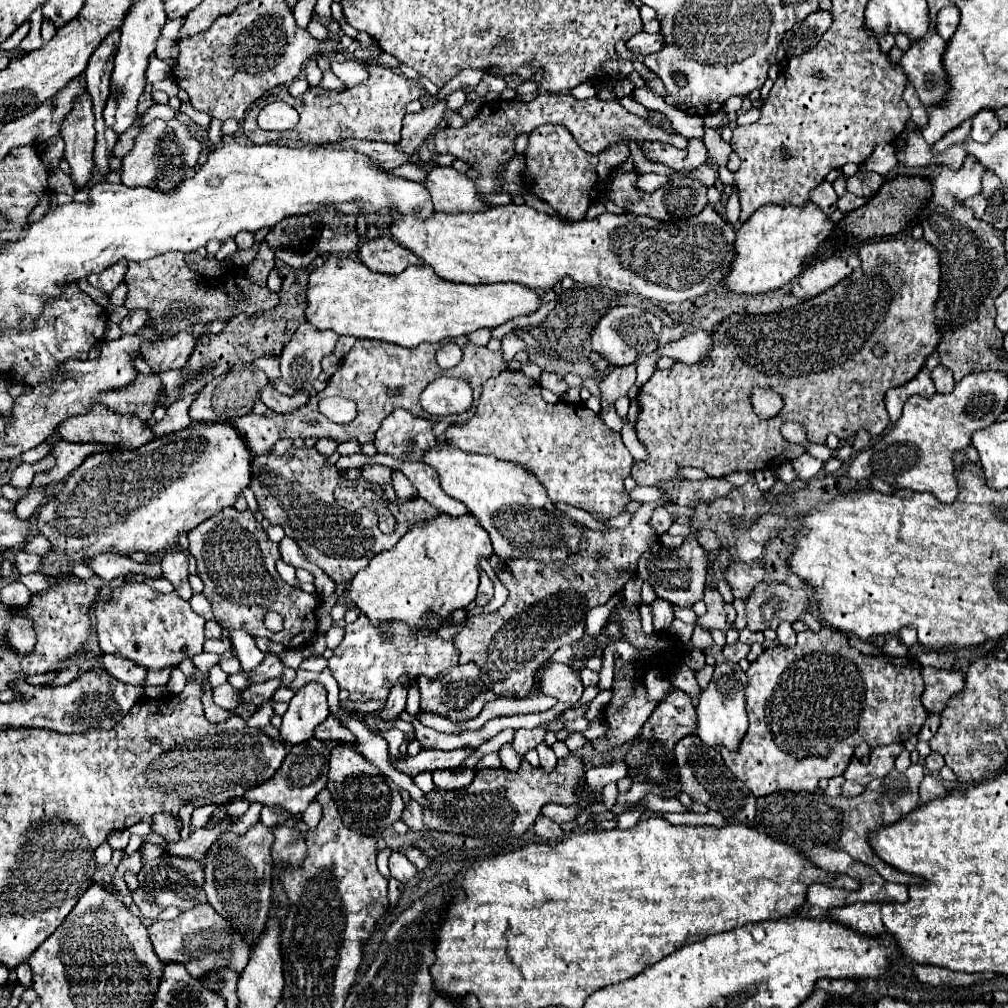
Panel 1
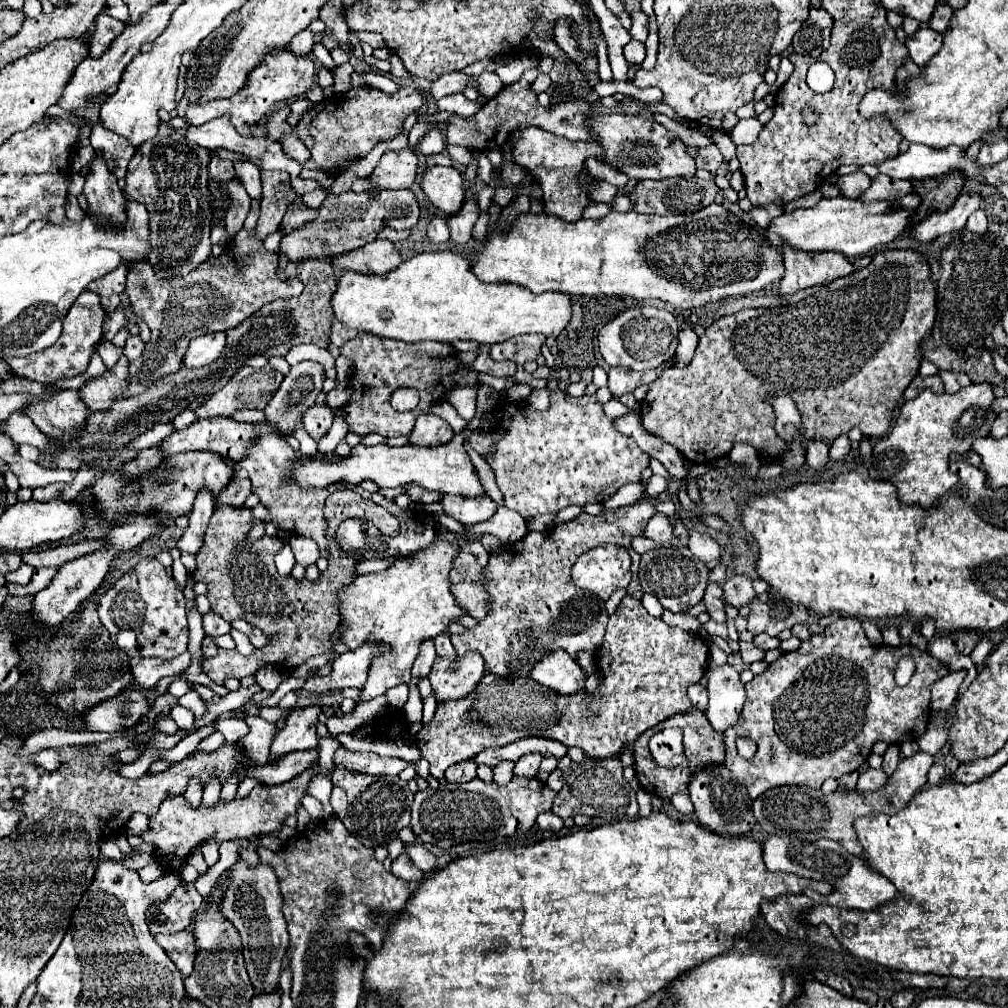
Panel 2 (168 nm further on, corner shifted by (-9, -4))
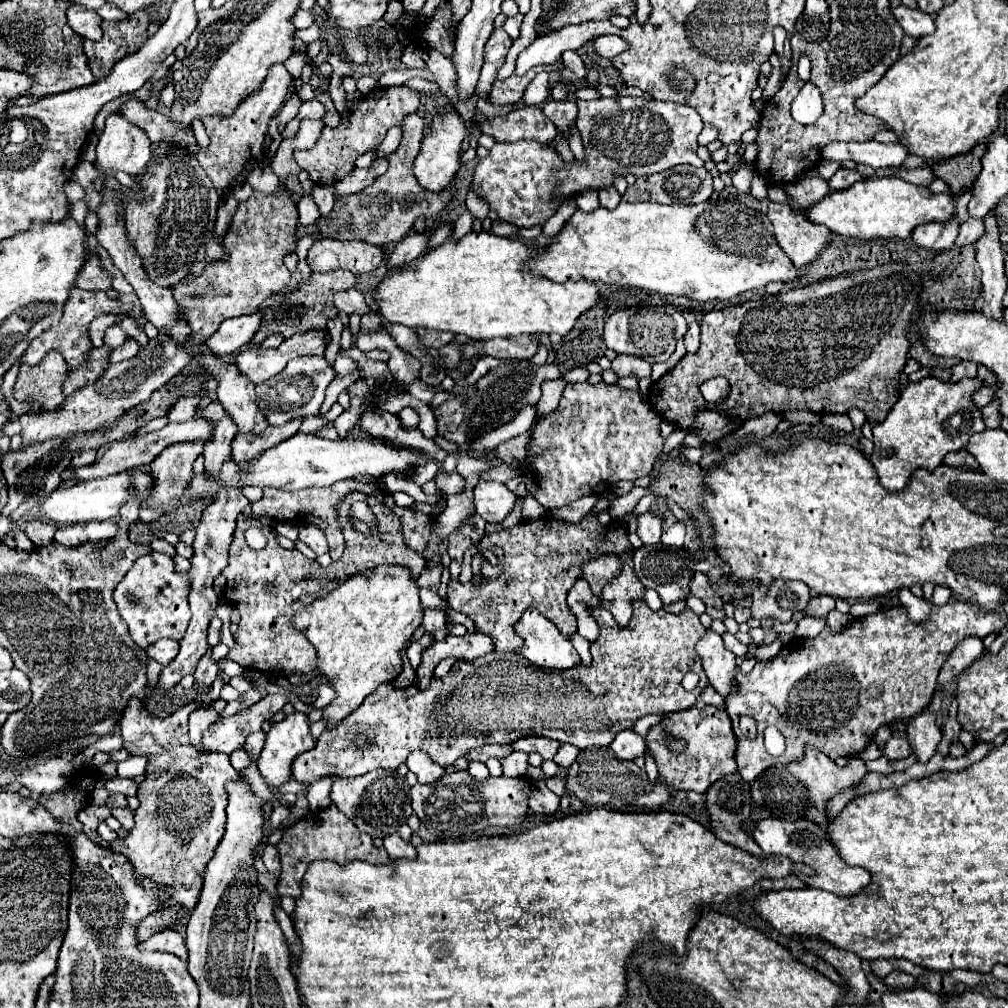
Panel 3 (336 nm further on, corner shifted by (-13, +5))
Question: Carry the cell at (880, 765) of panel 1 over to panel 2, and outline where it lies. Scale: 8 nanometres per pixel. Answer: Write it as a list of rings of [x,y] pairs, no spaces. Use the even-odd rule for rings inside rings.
[[[889,745],[885,755],[883,755],[883,771],[887,771],[887,775],[893,775],[897,763],[899,763],[899,747],[897,745]]]

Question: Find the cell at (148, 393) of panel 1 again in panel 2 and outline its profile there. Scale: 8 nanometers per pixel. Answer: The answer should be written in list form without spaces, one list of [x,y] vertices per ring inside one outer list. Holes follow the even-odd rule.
[[[121,355],[111,371],[105,371],[99,379],[91,379],[91,383],[83,383],[79,395],[93,411],[107,411],[117,395],[127,393],[129,381],[129,359]]]

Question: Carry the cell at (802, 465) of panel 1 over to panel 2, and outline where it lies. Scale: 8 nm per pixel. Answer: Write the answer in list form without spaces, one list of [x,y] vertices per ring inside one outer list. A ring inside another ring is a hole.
[[[813,441],[809,445],[809,449],[807,449],[807,465],[809,465],[809,469],[813,469],[813,471],[823,469],[827,465],[827,461],[829,461],[827,453],[829,453],[829,447],[825,445],[825,441]]]

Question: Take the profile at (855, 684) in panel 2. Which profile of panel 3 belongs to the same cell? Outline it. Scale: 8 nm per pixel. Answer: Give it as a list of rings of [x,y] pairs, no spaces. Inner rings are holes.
[[[949,598],[947,604],[931,608],[931,614],[925,622],[911,622],[907,616],[905,606],[893,606],[893,608],[881,608],[875,614],[863,616],[853,620],[849,628],[845,628],[841,634],[833,634],[827,626],[821,634],[815,638],[793,638],[789,640],[781,652],[767,662],[757,662],[755,668],[749,674],[737,674],[737,692],[729,694],[725,700],[725,710],[731,714],[733,730],[737,736],[737,766],[739,774],[745,778],[745,782],[751,782],[757,778],[767,766],[779,764],[779,762],[791,762],[797,758],[803,758],[803,746],[811,744],[819,750],[823,750],[829,758],[851,758],[859,756],[861,750],[873,742],[875,730],[881,724],[893,724],[893,722],[907,722],[911,716],[923,712],[933,698],[937,676],[951,654],[951,650],[967,636],[979,636],[985,638],[991,632],[1003,630],[1007,624],[1007,616],[1001,610],[987,612],[979,610],[977,606],[971,606],[969,602],[963,602],[961,598]],[[751,716],[757,722],[757,738],[749,740],[739,730],[739,718]],[[767,726],[777,726],[779,732],[785,736],[785,752],[775,758],[767,754],[763,746],[763,730]]]

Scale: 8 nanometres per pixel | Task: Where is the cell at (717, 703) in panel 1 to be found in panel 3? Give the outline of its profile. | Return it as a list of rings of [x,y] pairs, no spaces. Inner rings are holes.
[[[707,630],[707,634],[695,644],[695,652],[701,658],[703,670],[709,678],[709,684],[727,698],[737,690],[735,686],[735,654],[723,646],[723,640],[717,632]]]

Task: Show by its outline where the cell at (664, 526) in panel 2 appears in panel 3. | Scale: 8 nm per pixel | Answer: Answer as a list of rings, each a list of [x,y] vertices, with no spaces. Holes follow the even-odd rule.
[[[641,514],[639,516],[639,526],[637,526],[637,536],[645,546],[657,544],[661,538],[661,518],[653,514]]]

